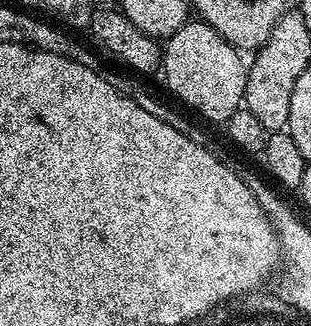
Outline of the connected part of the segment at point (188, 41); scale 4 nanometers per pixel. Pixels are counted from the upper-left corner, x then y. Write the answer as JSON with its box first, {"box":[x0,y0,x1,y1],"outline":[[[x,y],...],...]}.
{"box":[160,21,247,125],"outline":[[[188,21],[176,33],[172,33],[165,40],[162,53],[162,65],[160,75],[166,78],[166,87],[182,103],[187,103],[198,115],[218,125],[225,124],[232,113],[236,113],[243,106],[246,98],[246,72],[247,64],[242,63],[243,56],[237,47],[231,45],[223,35],[216,33],[207,23],[201,21]]]}

